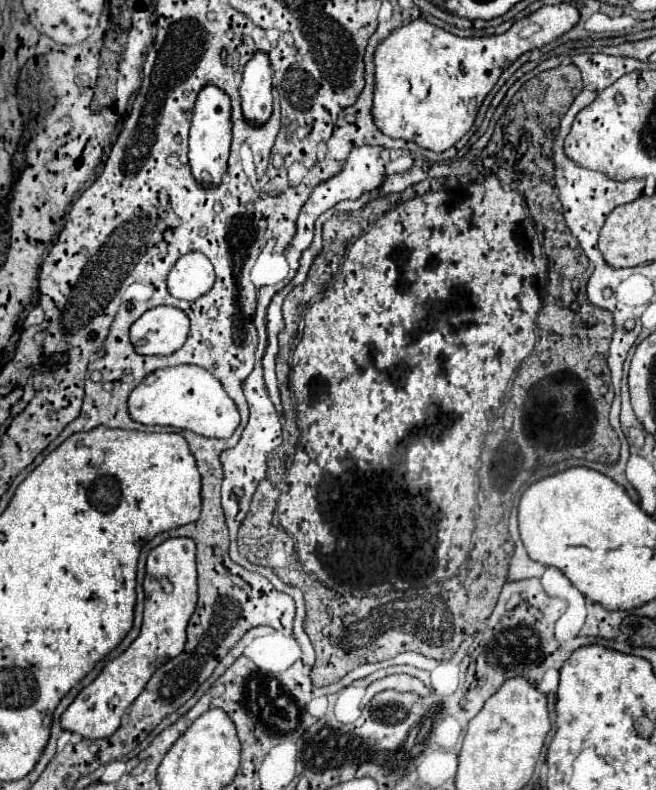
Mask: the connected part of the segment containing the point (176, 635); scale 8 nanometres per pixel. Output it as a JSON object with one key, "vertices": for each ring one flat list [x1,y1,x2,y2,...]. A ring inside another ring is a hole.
{"vertices":[[189,537,169,538,157,548,153,548,147,556,145,566,145,610,143,610,143,626,139,636,131,642,131,646,117,656,115,660,107,662,101,674,85,686,69,708,61,716,61,728,69,732,77,732,83,738,107,738,111,736,119,724,125,710,131,702,141,694,153,672,183,652,185,646,185,628,195,610,197,602,197,570,195,570,195,542],[167,576,175,590,165,594,159,588,159,578]]}

